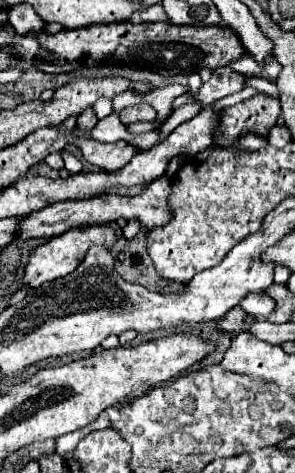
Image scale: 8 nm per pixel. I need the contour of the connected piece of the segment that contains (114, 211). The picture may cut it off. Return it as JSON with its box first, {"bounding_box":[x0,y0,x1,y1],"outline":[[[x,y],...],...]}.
{"bounding_box":[21,176,171,240],"outline":[[[163,176],[155,182],[151,182],[151,186],[147,186],[139,196],[117,196],[117,194],[101,194],[89,200],[81,200],[81,202],[59,202],[59,204],[51,204],[47,206],[43,212],[35,212],[31,216],[25,216],[25,222],[21,222],[21,238],[23,240],[31,240],[31,238],[51,238],[51,236],[59,236],[63,232],[67,232],[73,226],[81,226],[81,224],[107,224],[107,222],[117,222],[119,218],[131,220],[137,218],[145,228],[155,228],[161,226],[163,222],[169,222],[169,214],[167,214],[167,198],[171,192],[171,182],[169,176]]]}

